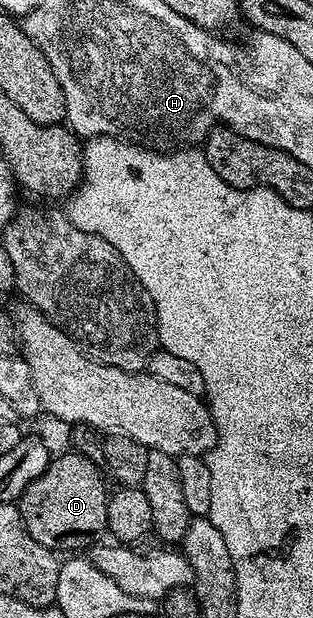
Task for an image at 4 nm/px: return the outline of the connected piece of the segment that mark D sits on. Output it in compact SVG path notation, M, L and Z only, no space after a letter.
M67 452L60 457L53 457L51 461L49 461L48 467L42 472L42 476L38 476L34 479L31 484L24 489L24 493L21 494L18 499L18 509L22 516L22 520L24 521L26 532L30 532L30 536L34 536L34 540L38 540L38 544L42 544L47 550L53 552L61 552L60 550L74 550L70 552L80 552L82 551L80 549L82 549L83 546L85 546L85 548L91 547L93 543L99 539L96 537L98 537L100 533L103 535L108 528L108 499L110 497L110 490L107 490L107 488L104 487L103 477L105 478L105 475L102 473L101 467L95 466L93 462L86 460L81 454Z

